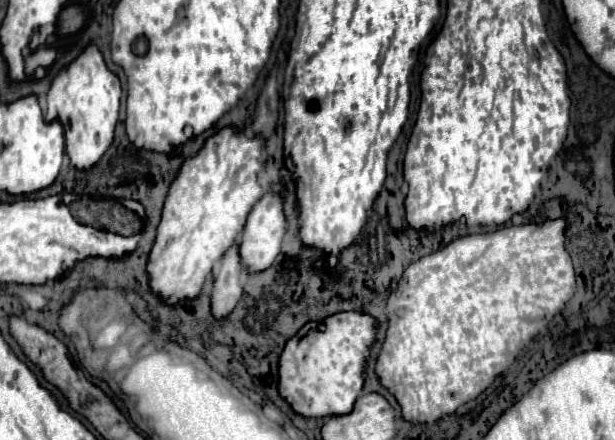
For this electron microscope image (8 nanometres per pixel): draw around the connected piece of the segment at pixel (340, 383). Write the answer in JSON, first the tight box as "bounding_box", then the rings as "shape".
{"bounding_box":[278,312,376,418],"shape":[[[340,312],[330,316],[322,322],[322,332],[308,330],[306,334],[298,334],[286,342],[286,348],[280,356],[278,368],[278,392],[280,396],[292,406],[292,410],[304,418],[328,418],[328,416],[342,416],[352,412],[356,398],[362,394],[362,372],[366,366],[366,356],[370,342],[376,334],[376,320],[362,312]]]}

